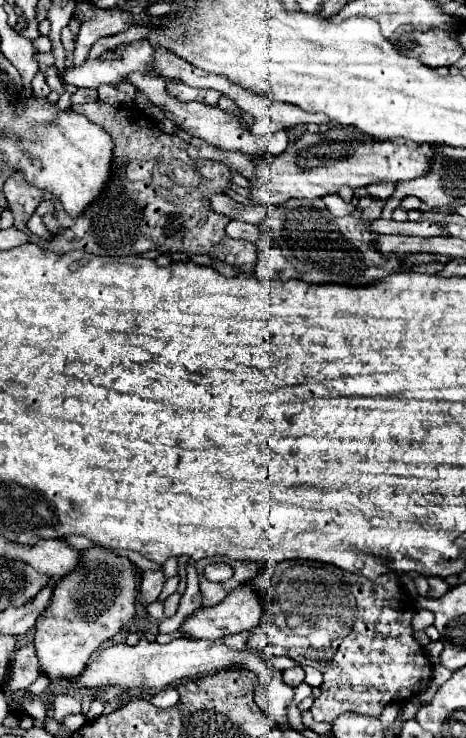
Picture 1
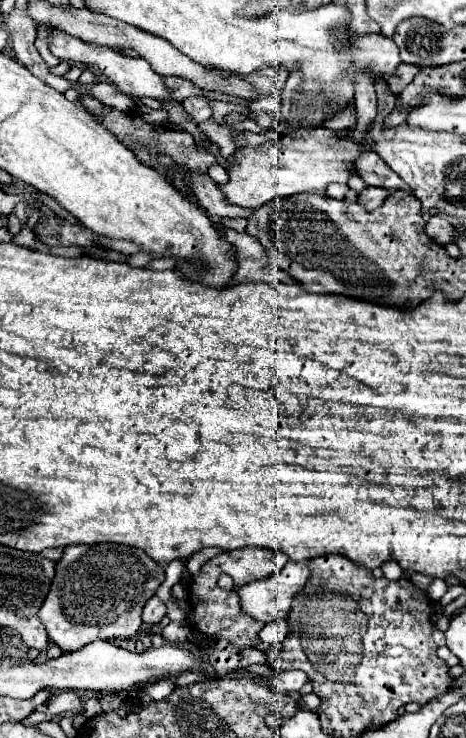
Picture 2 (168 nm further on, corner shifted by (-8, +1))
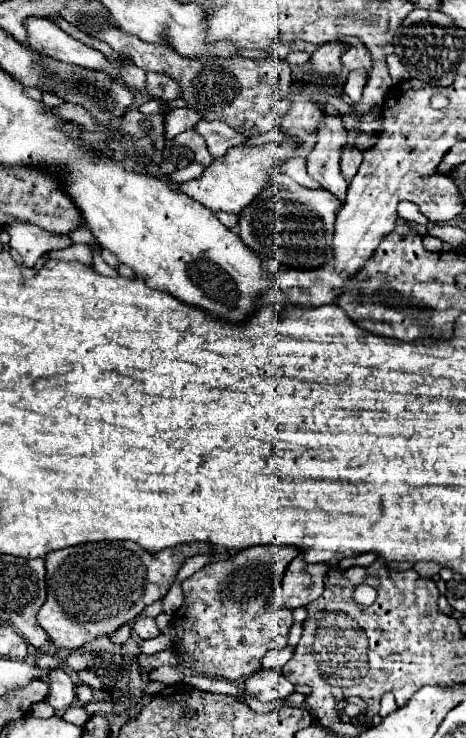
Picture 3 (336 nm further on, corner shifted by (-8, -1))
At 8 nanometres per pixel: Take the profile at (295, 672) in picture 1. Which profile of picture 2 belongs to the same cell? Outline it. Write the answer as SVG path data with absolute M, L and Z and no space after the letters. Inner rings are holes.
M284 671L284 673L278 673L270 681L270 685L278 693L290 693L290 691L300 691L300 687L306 681L308 681L308 677L306 677L304 671Z

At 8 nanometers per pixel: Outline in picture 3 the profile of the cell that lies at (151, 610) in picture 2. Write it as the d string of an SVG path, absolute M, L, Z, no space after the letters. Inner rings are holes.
M152 617L140 619L140 621L134 625L134 631L136 631L142 639L152 639L152 637L158 637L158 635L160 635L160 629L156 627L156 621L154 621Z

